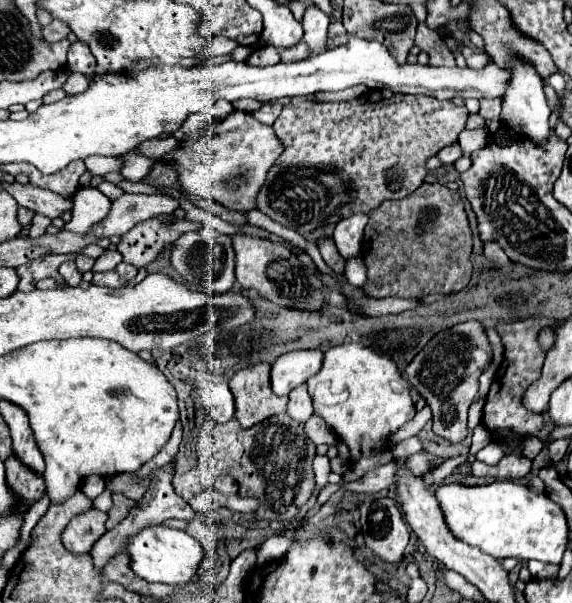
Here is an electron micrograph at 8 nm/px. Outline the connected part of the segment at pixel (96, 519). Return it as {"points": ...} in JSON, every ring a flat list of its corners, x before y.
{"points":[[88,510,70,520,66,530,62,532,62,544,72,554,88,554,96,540,106,532,106,514,98,510]]}

